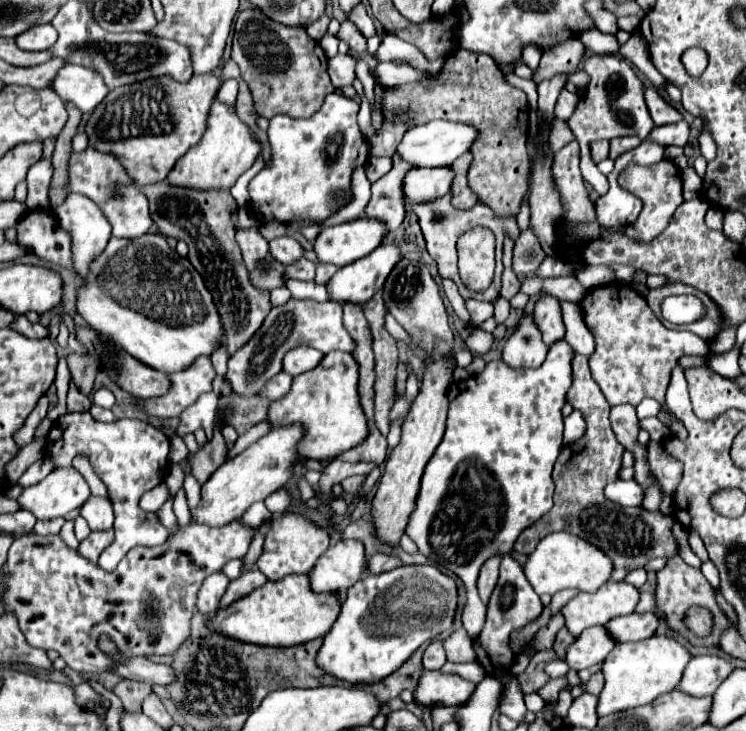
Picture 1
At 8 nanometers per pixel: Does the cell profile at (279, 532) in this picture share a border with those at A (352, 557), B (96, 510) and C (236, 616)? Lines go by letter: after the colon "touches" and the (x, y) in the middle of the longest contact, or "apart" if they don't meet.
A: touches (317, 559)
B: apart
C: touches (287, 575)

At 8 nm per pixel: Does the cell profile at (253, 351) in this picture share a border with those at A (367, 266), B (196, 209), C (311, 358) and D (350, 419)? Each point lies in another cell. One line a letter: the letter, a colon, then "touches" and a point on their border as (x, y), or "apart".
A: touches (336, 300)
B: touches (253, 333)
C: touches (286, 354)
D: touches (339, 350)

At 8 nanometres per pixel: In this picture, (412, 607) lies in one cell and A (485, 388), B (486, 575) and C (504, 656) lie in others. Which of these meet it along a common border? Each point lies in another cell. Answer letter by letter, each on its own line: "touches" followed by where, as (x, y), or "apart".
A: touches (437, 567)
B: apart
C: apart

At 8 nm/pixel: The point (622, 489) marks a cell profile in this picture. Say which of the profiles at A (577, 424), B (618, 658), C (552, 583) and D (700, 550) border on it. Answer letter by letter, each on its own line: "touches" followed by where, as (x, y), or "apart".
A: apart
B: apart
C: apart
D: apart

